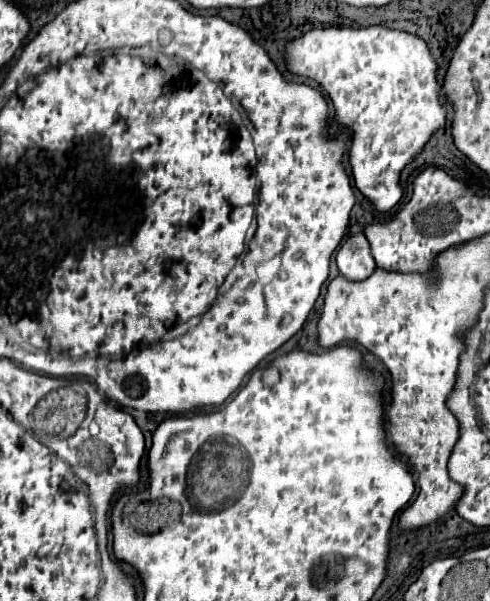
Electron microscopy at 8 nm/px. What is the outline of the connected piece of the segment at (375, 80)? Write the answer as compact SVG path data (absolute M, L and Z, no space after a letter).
M383 25L365 29L313 29L287 45L287 67L295 75L315 79L331 97L337 121L353 133L349 161L357 189L373 201L377 211L389 211L403 195L399 187L403 167L423 149L431 133L445 123L445 109L435 79L437 63L431 57L427 43L421 37L385 29Z

